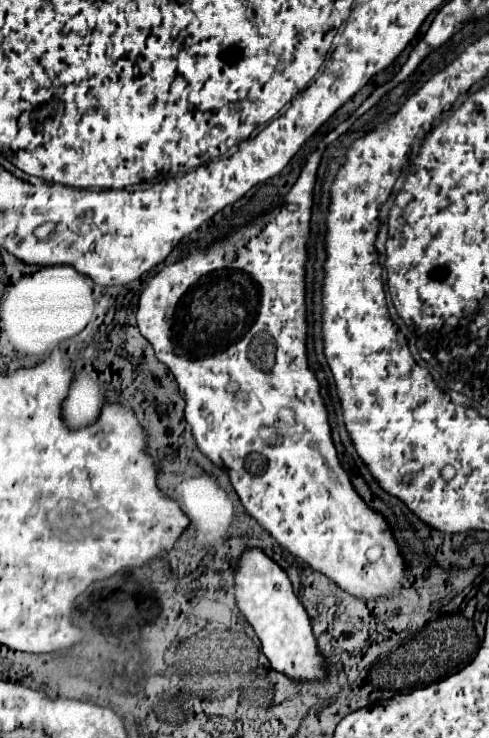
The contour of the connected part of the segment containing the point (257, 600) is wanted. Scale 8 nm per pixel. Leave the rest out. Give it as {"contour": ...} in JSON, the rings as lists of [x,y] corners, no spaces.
{"contour":[[[250,547],[240,555],[234,571],[234,597],[238,609],[252,625],[256,637],[262,641],[262,653],[268,657],[272,669],[296,681],[322,679],[326,675],[322,657],[316,651],[316,639],[312,635],[310,619],[302,603],[294,595],[286,571],[262,549]]]}

